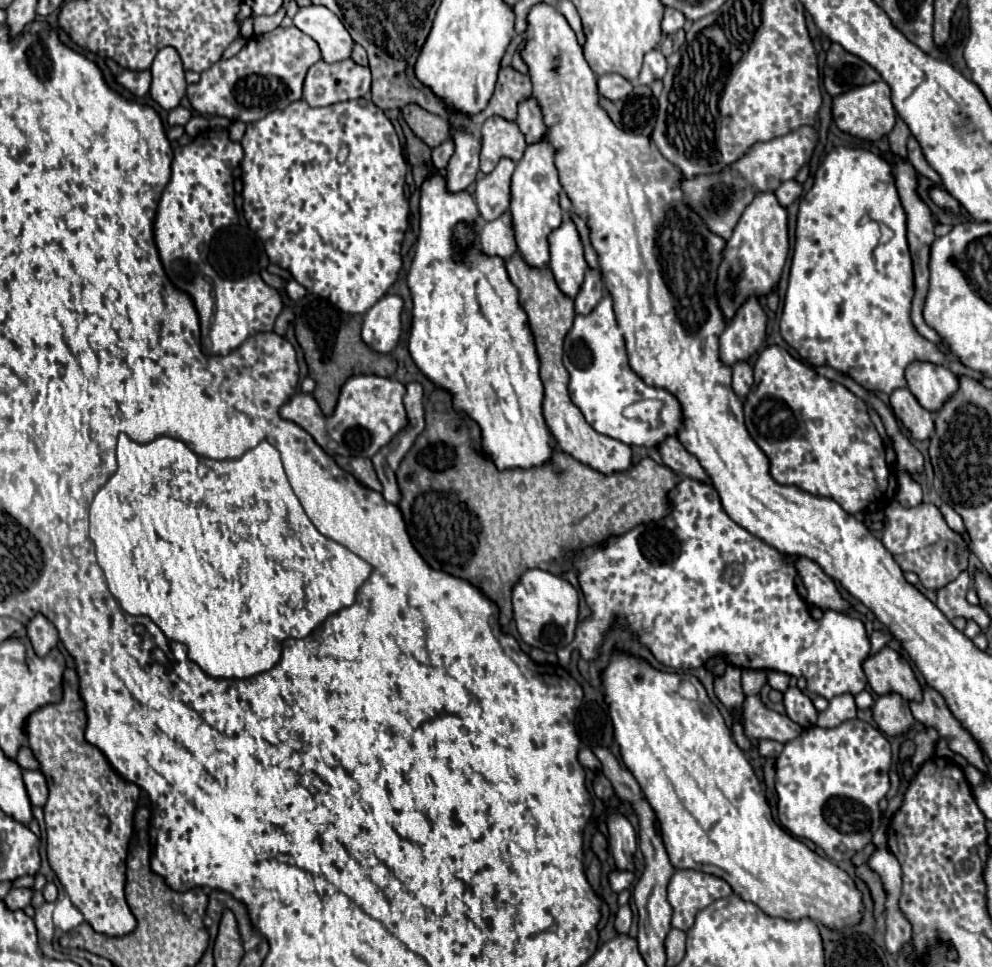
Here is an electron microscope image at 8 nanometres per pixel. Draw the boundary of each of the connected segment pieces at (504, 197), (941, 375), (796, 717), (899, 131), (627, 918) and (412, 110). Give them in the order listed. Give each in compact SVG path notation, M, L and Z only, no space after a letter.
M501 158L497 168L477 182L475 200L479 206L479 214L485 222L495 220L507 212L509 182L511 182L513 170L515 170L515 162L511 162L509 158Z
M913 362L905 370L907 386L919 400L919 404L929 412L939 412L943 404L959 390L957 376L945 368L931 362Z
M787 688L783 704L785 704L787 716L793 722L797 722L803 728L815 726L815 722L817 722L817 710L815 710L811 698L807 694L803 694L799 688Z
M897 118L897 124L895 124L895 128L891 130L891 134L889 134L891 152L895 152L895 154L899 154L901 158L905 158L905 156L907 156L907 140L909 140L909 136L911 136L911 132L909 132L907 124L905 124L901 118Z
M621 906L617 916L615 916L615 930L621 932L621 934L627 934L629 932L629 926L631 926L631 908L629 906Z
M409 104L403 108L403 120L413 130L413 134L421 138L429 148L437 148L449 138L449 122L423 110L417 104Z

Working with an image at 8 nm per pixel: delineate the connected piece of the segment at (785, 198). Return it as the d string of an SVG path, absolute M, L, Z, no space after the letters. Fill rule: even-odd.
M787 180L787 182L783 182L783 184L775 190L775 196L777 196L779 204L781 204L783 208L787 208L795 198L801 196L801 184L795 182L795 180Z

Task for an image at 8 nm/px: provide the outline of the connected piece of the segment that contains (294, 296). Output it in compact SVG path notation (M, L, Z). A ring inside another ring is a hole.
M285 280L287 284L285 284L285 294L291 298L291 300L301 300L305 294L307 294L307 290L299 284L299 282L295 282L295 280Z

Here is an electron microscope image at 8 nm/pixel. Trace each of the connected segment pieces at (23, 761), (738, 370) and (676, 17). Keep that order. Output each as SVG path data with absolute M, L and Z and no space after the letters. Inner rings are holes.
M24 742L22 744L15 760L17 764L19 764L19 766L23 769L35 770L39 769L40 766L35 757L33 756L31 749L28 747L27 742Z
M737 362L733 366L733 390L739 398L745 398L753 386L753 370L747 362Z
M665 8L665 16L661 22L661 32L663 34L675 34L677 30L681 30L685 24L685 16L675 10L675 8Z

